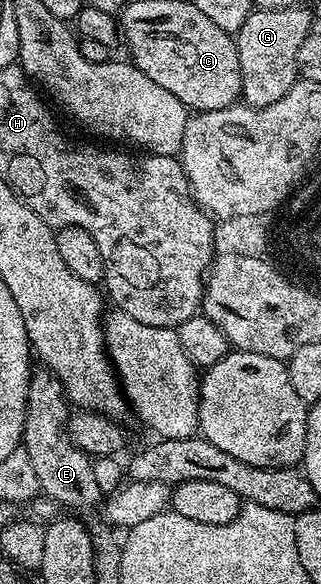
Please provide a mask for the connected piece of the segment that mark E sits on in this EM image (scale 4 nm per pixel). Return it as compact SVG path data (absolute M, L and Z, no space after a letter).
M42 366L30 373L26 421L22 431L21 447L26 448L32 467L39 479L41 495L53 500L59 509L71 508L71 513L90 512L103 503L104 493L96 486L94 460L81 452L66 433L66 419L70 417L71 405L66 399L62 383L49 368Z

